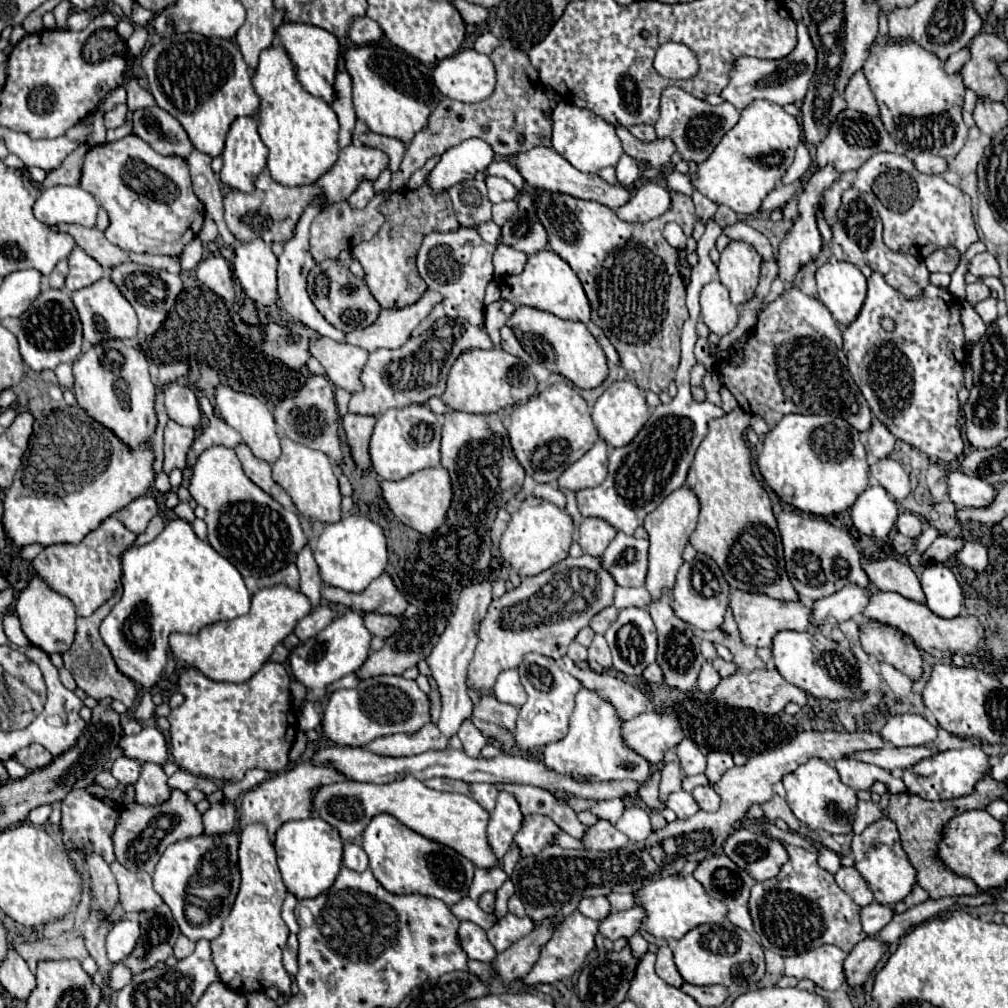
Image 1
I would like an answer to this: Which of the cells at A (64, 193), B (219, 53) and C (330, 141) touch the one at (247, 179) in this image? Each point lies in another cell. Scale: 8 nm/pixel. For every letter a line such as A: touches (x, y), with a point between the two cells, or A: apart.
A: apart
B: touches (230, 126)
C: touches (262, 142)

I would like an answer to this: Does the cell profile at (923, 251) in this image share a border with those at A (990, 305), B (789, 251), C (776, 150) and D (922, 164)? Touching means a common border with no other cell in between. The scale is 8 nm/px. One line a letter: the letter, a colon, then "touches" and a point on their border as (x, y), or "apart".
A: apart
B: touches (826, 188)
C: apart
D: touches (916, 168)

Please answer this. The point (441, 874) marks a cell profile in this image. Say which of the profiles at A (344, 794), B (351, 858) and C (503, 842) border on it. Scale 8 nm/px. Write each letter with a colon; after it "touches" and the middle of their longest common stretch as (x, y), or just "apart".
A: touches (420, 835)
B: touches (366, 855)
C: apart

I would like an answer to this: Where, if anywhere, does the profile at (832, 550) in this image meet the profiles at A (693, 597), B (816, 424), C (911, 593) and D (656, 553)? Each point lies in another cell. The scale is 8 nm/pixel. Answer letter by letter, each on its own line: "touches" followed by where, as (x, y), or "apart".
A: apart
B: touches (807, 513)
C: touches (865, 571)
D: apart

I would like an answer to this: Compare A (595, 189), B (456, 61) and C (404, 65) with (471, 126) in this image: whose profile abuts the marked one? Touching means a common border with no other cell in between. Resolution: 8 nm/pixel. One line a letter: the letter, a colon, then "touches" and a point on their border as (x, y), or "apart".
A: touches (526, 150)
B: touches (485, 97)
C: touches (427, 123)

